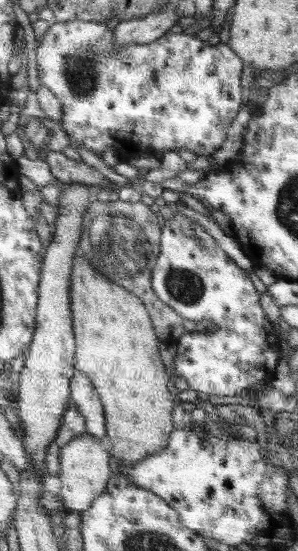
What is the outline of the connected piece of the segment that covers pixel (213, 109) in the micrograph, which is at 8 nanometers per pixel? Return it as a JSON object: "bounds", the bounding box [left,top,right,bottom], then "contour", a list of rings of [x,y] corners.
{"bounds":[38,21,243,162],"contour":[[[69,21],[67,23],[53,23],[51,29],[45,33],[43,41],[38,47],[38,70],[41,78],[42,86],[49,87],[53,90],[67,107],[67,135],[72,142],[73,147],[78,144],[93,151],[96,155],[102,154],[108,147],[113,147],[118,155],[118,159],[127,162],[134,157],[154,155],[160,156],[165,151],[178,151],[180,147],[190,149],[197,155],[212,156],[221,143],[225,141],[225,133],[231,125],[231,121],[235,119],[235,115],[239,113],[239,105],[241,105],[241,67],[243,61],[239,59],[238,53],[230,47],[229,43],[219,42],[217,45],[210,45],[205,36],[191,35],[181,33],[167,33],[158,40],[151,43],[127,43],[127,45],[118,45],[115,40],[115,31],[107,27],[107,23],[101,22],[85,22],[85,21]]]}

